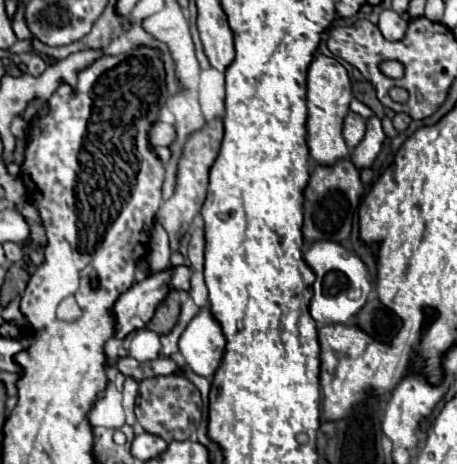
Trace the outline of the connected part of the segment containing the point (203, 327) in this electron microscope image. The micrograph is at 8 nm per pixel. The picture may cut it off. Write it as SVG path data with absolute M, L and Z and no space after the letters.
M202 310L182 332L178 346L186 366L194 374L210 378L224 356L226 340L222 336L220 326L212 318L212 312Z

